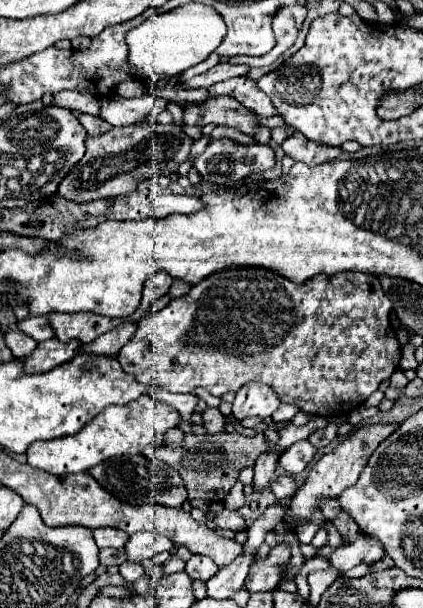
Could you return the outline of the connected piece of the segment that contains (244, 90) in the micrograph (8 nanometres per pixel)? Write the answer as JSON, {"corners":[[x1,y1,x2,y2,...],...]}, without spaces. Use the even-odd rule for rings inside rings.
{"corners":[[232,77,232,79,226,79,226,81,214,83,208,89,208,97,206,99,218,97,218,95,230,95,230,97,234,95,236,101,240,101,246,109,254,111,260,117,272,117,272,115,276,115,272,103,268,99,268,95,264,91,260,91,260,87,256,85,256,81,252,81,252,79]]}

